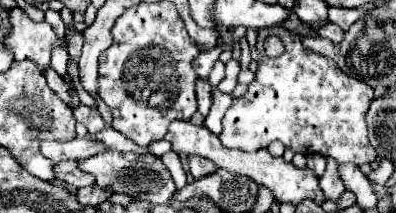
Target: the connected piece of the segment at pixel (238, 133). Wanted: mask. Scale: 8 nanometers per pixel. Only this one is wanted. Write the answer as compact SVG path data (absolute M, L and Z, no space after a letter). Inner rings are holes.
M264 28L258 32L258 42L256 48L260 52L258 60L258 70L254 82L248 86L246 94L240 98L234 98L232 106L222 118L222 132L220 132L220 142L226 148L238 148L244 152L254 152L260 148L266 148L270 142L280 140L286 148L292 148L294 152L300 154L322 154L330 156L338 162L350 162L350 164L370 164L376 160L376 150L368 142L368 130L366 130L366 112L368 106L374 98L374 90L366 86L364 82L358 82L354 78L348 78L336 62L330 58L324 58L308 48L302 46L302 36L296 32L290 32L286 28ZM276 34L284 46L286 52L280 58L268 58L264 54L264 38Z

